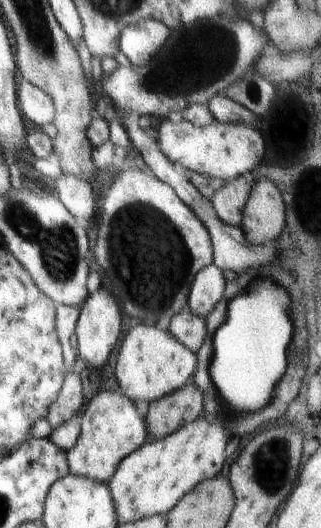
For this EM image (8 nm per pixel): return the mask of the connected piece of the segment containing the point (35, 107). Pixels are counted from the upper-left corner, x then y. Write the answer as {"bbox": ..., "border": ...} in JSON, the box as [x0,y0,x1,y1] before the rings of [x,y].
{"bbox":[17,78,55,128],"border":[[[24,78],[17,83],[17,103],[20,112],[40,128],[52,124],[55,117],[53,100]]]}

